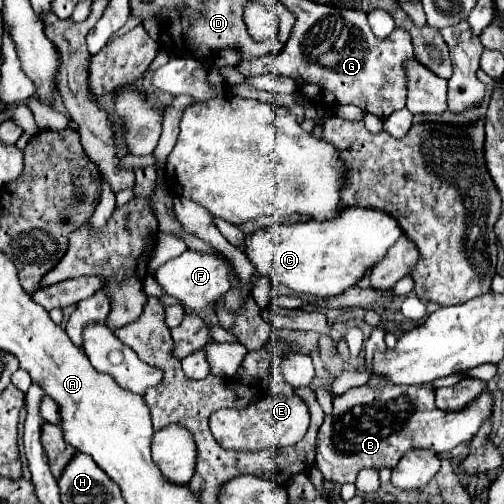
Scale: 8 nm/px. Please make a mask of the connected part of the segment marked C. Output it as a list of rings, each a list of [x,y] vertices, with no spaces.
[[[348,207],[340,217],[324,223],[298,221],[258,229],[244,237],[244,255],[258,275],[268,277],[274,287],[288,287],[294,293],[332,297],[354,287],[384,257],[402,235],[400,225],[380,209]]]

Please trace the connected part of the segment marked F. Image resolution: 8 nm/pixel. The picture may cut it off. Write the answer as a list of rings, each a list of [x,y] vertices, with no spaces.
[[[184,251],[180,257],[170,259],[166,265],[162,265],[156,271],[154,279],[166,295],[172,295],[186,309],[198,311],[198,309],[204,309],[204,307],[216,303],[228,291],[228,287],[230,287],[228,267],[230,267],[230,263],[224,257],[206,255],[206,253],[198,253],[198,251]]]

